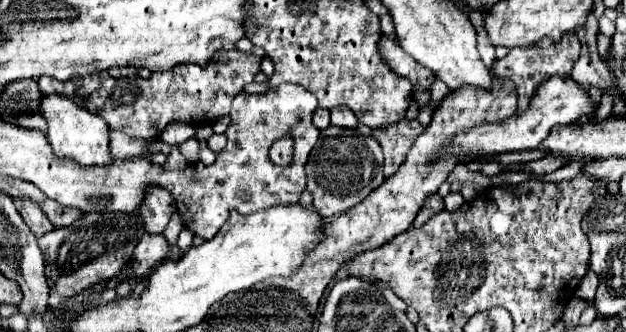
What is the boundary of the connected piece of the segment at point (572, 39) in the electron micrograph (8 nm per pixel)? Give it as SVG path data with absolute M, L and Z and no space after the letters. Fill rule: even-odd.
M564 34L562 40L550 50L540 50L540 48L534 48L534 46L530 50L514 48L514 50L508 52L506 58L496 60L492 70L494 70L496 76L510 78L518 86L518 110L522 112L522 110L526 110L536 84L544 82L550 76L570 76L572 66L578 60L578 54L580 54L580 40L576 38L576 34Z

